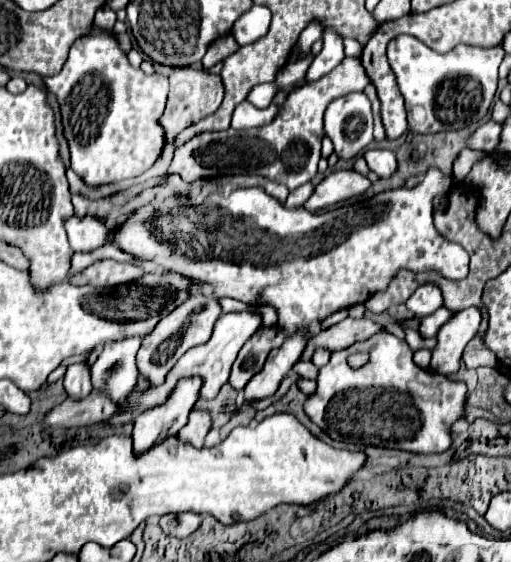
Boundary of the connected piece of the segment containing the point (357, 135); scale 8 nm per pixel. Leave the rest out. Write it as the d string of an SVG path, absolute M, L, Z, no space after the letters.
M350 92L348 96L334 98L324 114L324 132L334 142L334 150L340 158L354 158L364 146L368 146L372 138L372 110L370 100L364 92Z

